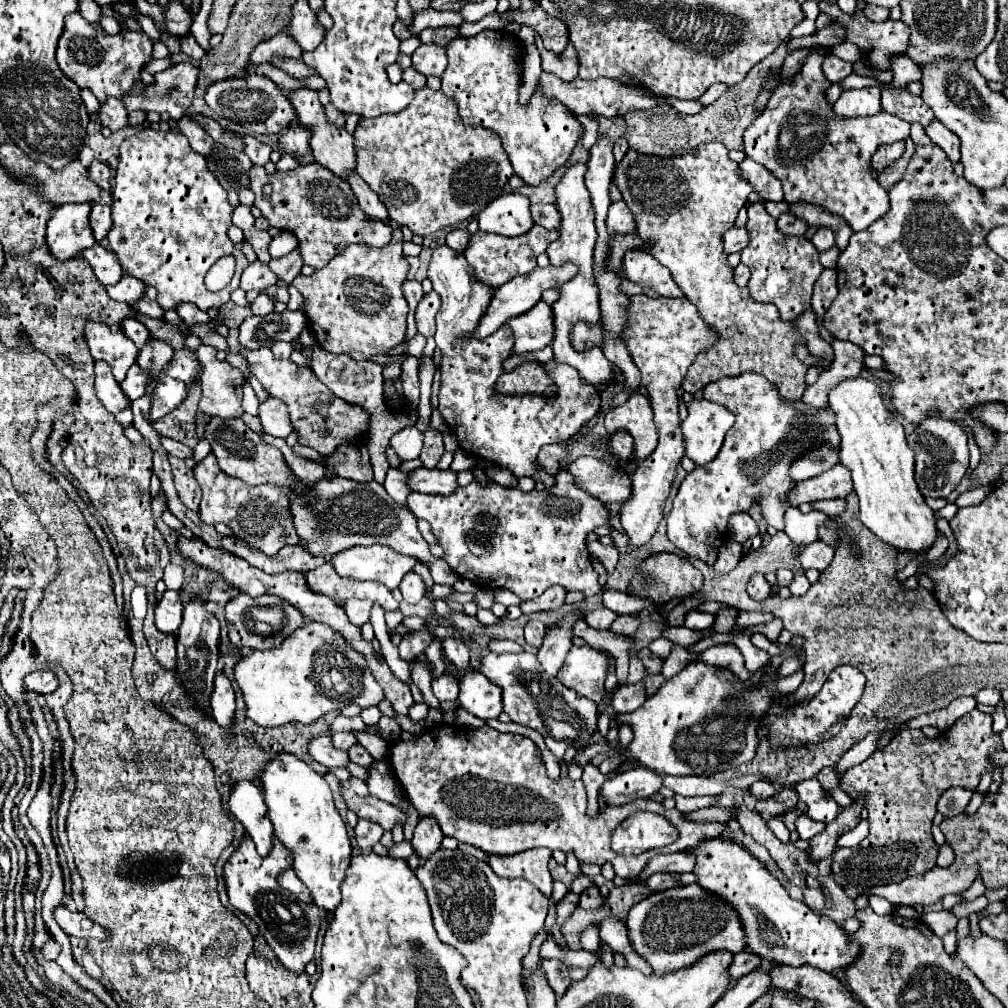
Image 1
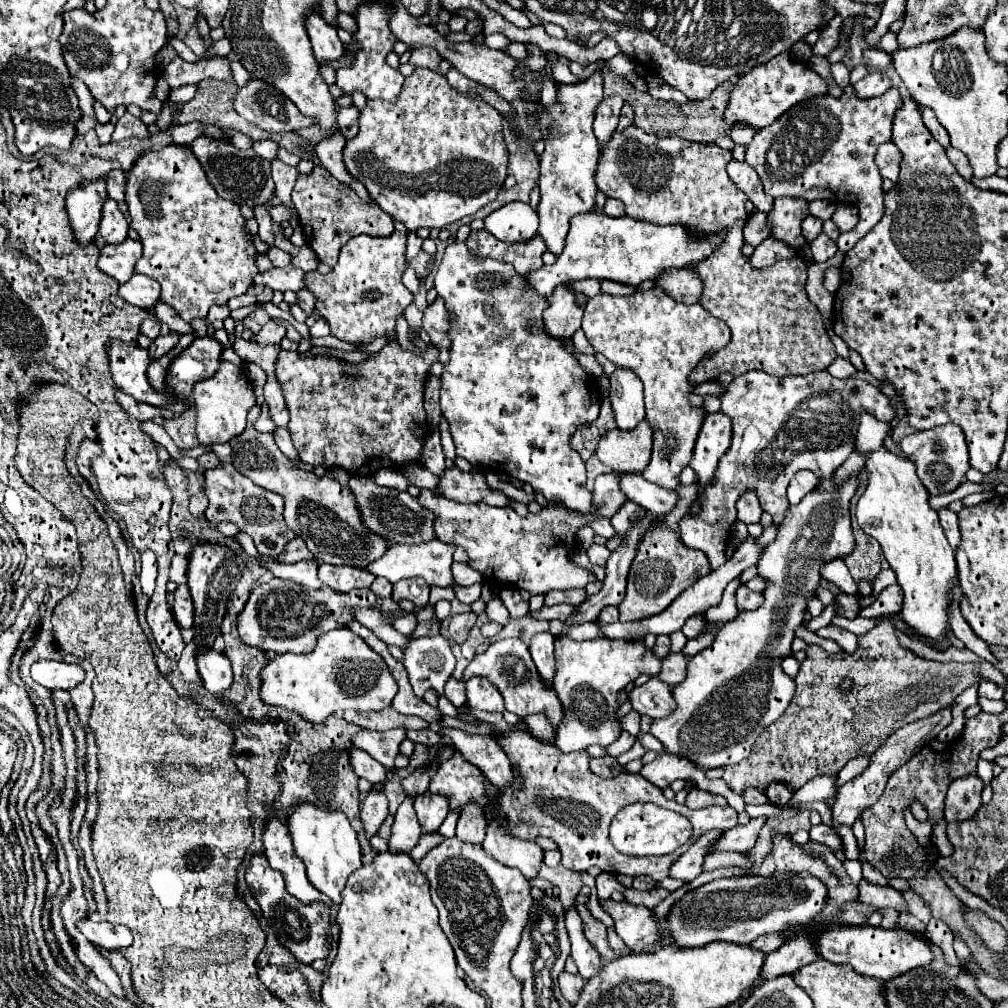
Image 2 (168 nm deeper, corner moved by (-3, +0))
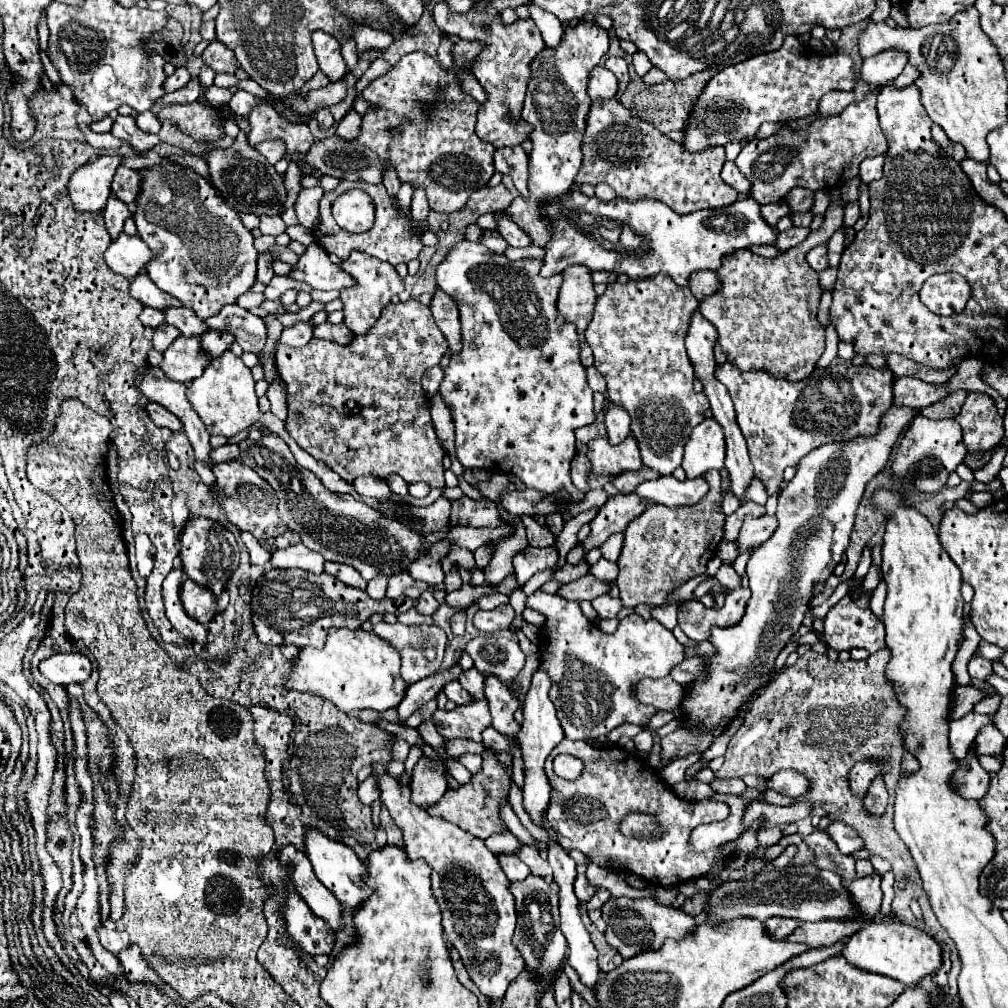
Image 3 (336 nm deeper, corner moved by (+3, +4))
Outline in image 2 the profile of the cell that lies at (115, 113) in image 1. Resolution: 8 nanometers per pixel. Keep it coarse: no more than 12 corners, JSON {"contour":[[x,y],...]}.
{"contour":[[128,112],[116,122],[114,142],[150,138],[146,124]]}

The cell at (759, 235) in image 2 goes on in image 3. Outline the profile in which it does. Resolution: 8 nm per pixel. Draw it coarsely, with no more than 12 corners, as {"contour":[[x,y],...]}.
{"contour":[[786,202],[760,206],[760,214],[768,226],[776,226],[780,218],[788,216]]}

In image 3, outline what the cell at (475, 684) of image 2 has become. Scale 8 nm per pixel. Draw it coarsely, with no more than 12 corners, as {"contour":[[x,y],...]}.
{"contour":[[476,668],[464,670],[458,682],[472,700],[484,696],[484,676]]}

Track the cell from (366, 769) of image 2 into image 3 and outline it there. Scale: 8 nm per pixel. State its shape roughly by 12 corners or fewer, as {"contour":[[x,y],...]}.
{"contour":[[378,772],[410,860],[432,868],[466,972],[502,1000],[526,968],[514,896],[484,840]]}

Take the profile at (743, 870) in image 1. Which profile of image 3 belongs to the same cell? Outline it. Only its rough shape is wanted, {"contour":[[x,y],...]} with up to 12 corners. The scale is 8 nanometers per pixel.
{"contour":[[872,922],[842,956],[914,986],[942,964],[938,942],[906,922]]}

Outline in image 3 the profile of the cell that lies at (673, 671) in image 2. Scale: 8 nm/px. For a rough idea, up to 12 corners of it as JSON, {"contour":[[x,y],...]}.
{"contour":[[700,656],[682,660],[670,678],[682,686],[704,676]]}

